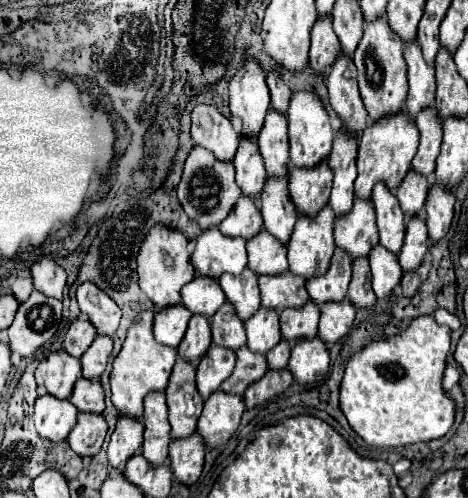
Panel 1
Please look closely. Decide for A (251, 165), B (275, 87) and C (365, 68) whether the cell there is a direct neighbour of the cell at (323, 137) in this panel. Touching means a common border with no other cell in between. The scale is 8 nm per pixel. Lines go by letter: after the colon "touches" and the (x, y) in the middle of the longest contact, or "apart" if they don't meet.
A: apart
B: touches (289, 104)
C: apart

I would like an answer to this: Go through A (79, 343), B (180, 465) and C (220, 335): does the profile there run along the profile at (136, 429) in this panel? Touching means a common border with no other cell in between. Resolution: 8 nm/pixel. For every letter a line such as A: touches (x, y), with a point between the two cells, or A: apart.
A: apart
B: apart
C: apart

